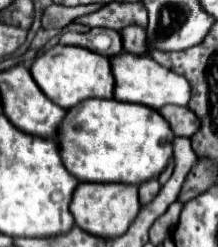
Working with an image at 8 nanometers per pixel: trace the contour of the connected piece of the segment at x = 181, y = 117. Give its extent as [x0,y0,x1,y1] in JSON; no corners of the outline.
[158,105,198,137]

